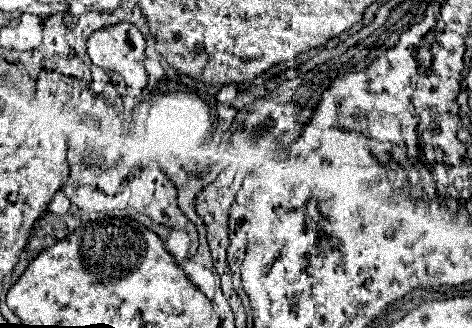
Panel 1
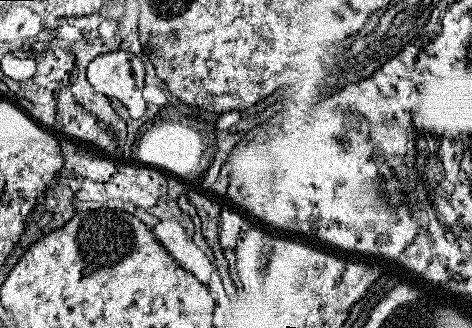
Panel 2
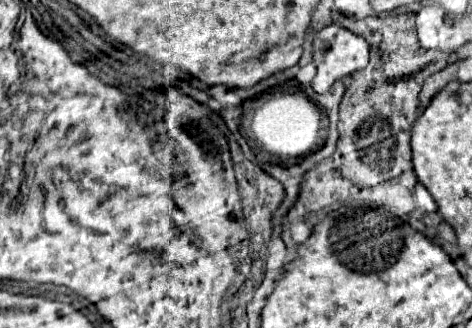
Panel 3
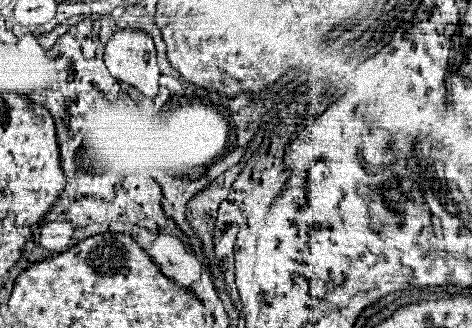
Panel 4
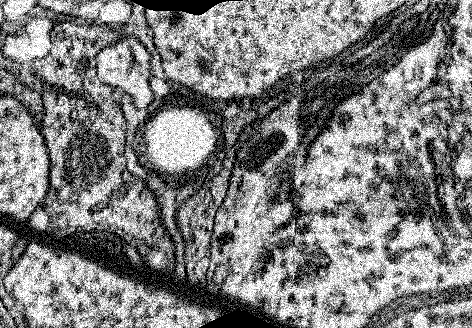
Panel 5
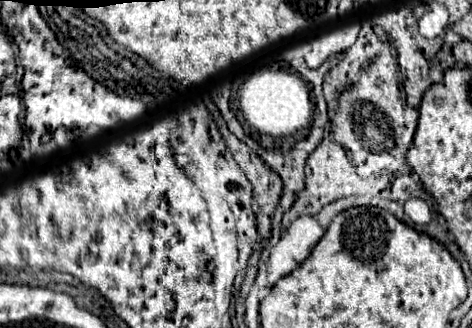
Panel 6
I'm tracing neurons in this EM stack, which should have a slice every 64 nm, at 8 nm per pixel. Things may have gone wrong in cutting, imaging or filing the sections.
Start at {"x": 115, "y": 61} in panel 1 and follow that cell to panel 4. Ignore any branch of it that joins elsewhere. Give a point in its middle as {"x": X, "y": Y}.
{"x": 130, "y": 56}

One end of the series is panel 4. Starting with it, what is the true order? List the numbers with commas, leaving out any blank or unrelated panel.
4, 6, 2, 1, 5, 3

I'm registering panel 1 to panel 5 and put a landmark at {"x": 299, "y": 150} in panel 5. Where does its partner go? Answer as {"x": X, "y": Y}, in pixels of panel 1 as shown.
{"x": 296, "y": 132}

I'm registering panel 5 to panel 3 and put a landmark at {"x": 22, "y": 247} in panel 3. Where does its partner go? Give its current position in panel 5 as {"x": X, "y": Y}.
{"x": 443, "y": 260}

